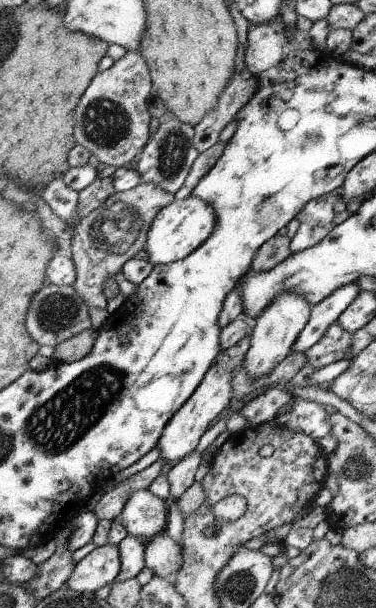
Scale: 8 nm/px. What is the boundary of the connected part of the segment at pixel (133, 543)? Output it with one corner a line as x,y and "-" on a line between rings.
129,535
117,547
120,554
120,573
114,582
125,582
136,578
145,568
144,552
147,541

